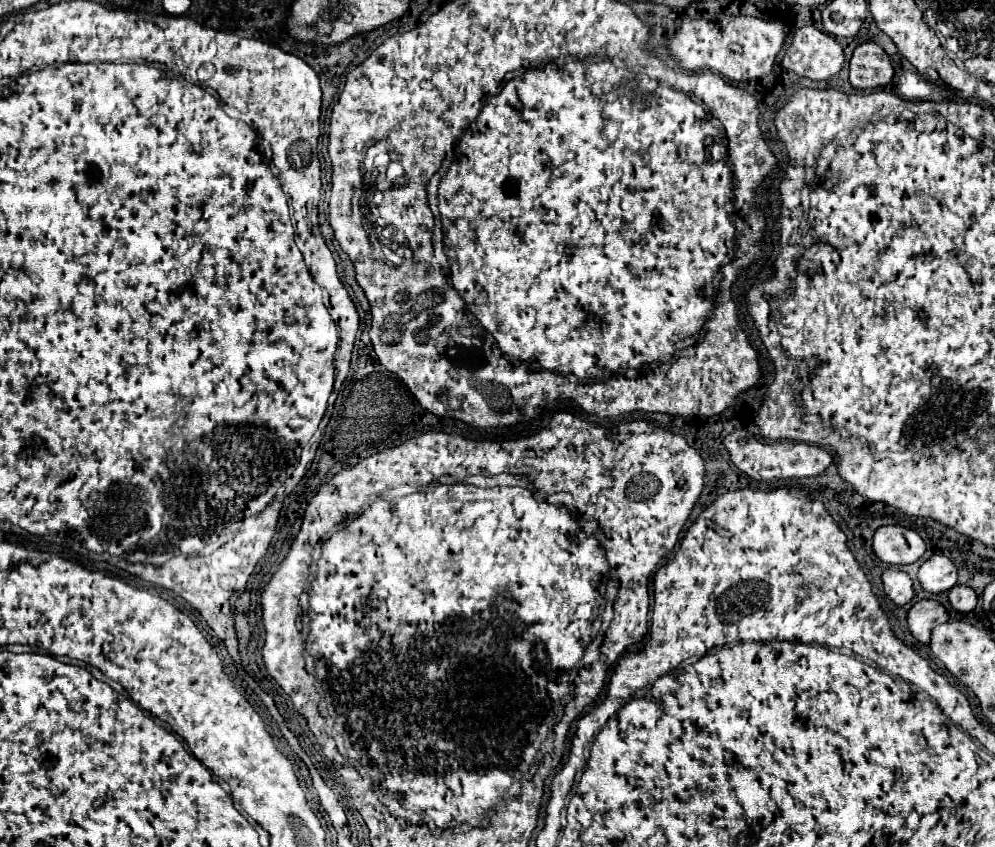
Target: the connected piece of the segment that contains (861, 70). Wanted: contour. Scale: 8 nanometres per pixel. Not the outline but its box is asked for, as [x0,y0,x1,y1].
[850,42,894,90]

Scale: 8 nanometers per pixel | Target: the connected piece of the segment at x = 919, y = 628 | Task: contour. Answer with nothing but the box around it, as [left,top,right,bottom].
[908,598,950,644]

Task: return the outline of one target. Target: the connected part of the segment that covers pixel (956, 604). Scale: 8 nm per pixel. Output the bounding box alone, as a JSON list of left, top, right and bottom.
[948,586,978,614]

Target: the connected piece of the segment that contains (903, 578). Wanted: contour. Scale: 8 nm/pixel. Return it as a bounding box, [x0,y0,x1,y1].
[882,570,914,606]

